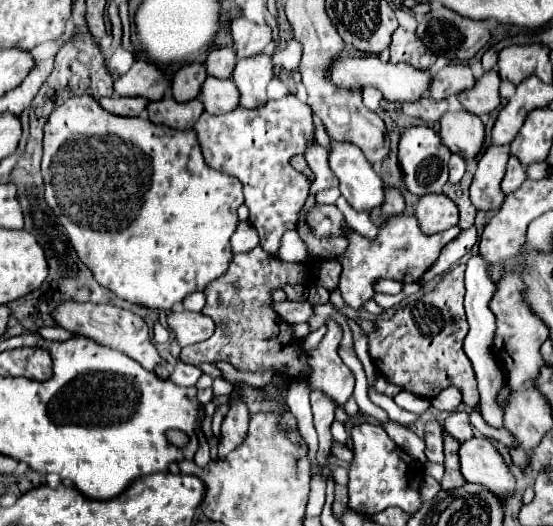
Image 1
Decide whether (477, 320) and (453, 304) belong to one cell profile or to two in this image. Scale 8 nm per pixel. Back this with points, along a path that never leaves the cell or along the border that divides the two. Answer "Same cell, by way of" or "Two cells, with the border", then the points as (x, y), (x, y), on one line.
Two cells, with the border (466, 265), (464, 305), (469, 329), (463, 342), (463, 348), (468, 359), (472, 362), (473, 372), (476, 374), (480, 400)

